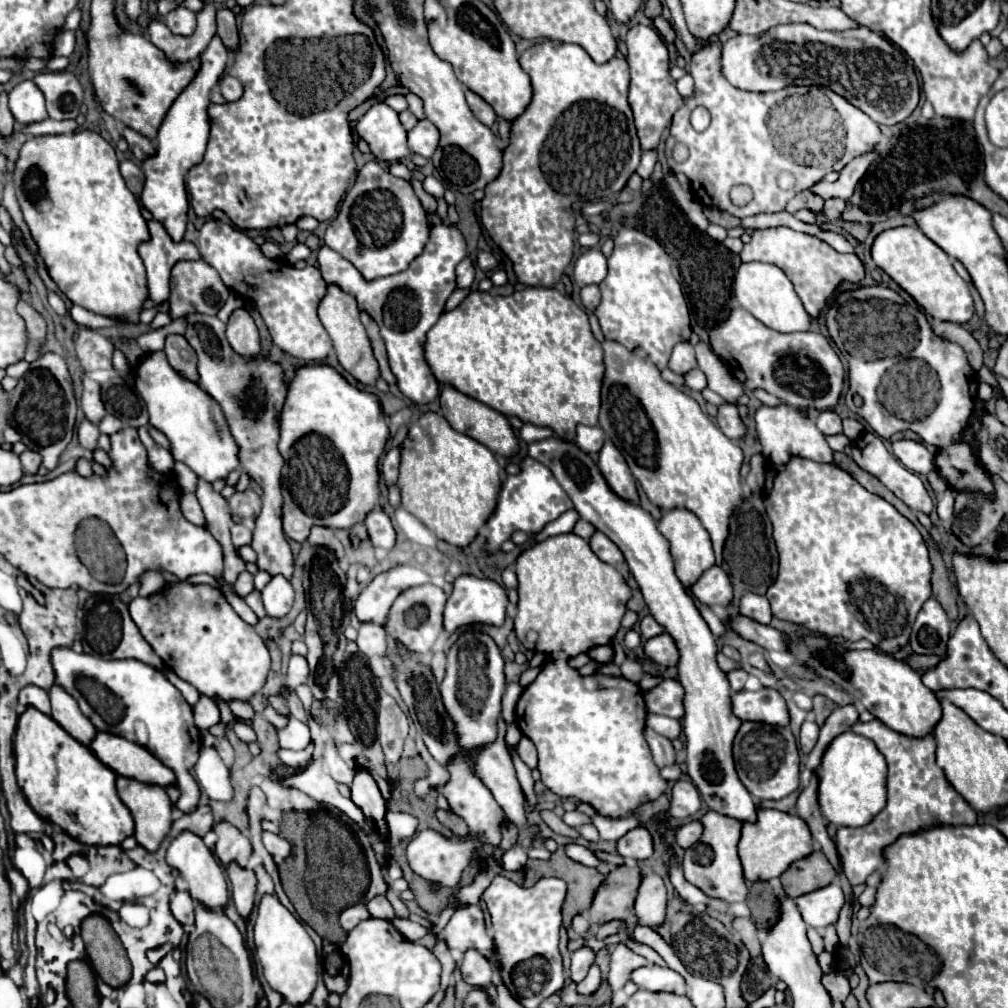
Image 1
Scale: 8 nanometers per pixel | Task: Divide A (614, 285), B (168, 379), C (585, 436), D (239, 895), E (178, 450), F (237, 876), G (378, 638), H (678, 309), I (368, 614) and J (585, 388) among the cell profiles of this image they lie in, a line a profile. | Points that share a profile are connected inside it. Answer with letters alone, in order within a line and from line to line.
A H
B E
C
D F
G
I
J

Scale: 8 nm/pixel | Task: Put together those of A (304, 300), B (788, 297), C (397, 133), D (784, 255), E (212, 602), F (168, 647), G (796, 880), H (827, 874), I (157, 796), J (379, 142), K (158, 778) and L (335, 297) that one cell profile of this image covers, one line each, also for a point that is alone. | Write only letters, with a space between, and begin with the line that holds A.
A
B
C J
D
E F
G H
I
K
L

